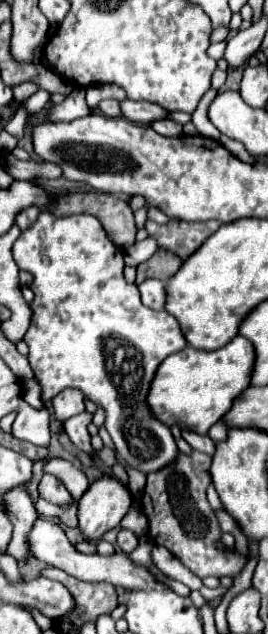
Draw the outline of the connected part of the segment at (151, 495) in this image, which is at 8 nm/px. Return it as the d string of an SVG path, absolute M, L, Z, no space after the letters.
M193 451L193 455L181 453L179 459L169 467L149 473L147 485L141 495L141 511L149 521L147 535L157 545L167 547L199 579L223 575L235 577L247 561L241 553L223 553L215 547L221 529L205 497L205 489L211 483L209 465L211 465L209 455Z

